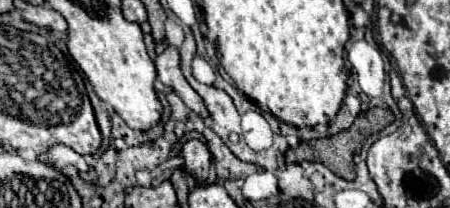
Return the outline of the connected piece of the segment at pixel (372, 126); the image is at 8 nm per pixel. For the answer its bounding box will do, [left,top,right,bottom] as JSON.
[306,107,394,181]

